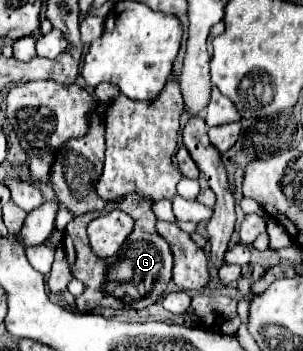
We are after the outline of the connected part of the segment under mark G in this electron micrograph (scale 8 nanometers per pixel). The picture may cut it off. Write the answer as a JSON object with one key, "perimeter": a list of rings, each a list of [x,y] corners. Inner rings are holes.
{"perimeter":[[[135,192],[125,196],[123,202],[109,203],[102,212],[89,212],[85,216],[73,218],[67,224],[65,234],[73,242],[75,254],[77,254],[75,264],[73,264],[73,276],[85,284],[83,294],[75,298],[79,312],[91,312],[97,308],[135,308],[135,310],[141,310],[141,308],[155,304],[163,296],[163,292],[171,280],[173,252],[171,252],[167,240],[157,232],[155,224],[157,224],[157,218],[151,212],[151,202],[145,198],[139,198]],[[115,208],[133,216],[135,228],[127,236],[121,250],[107,260],[107,258],[99,258],[91,250],[89,238],[87,238],[87,224]],[[121,284],[123,284],[123,290],[121,290]]]}

